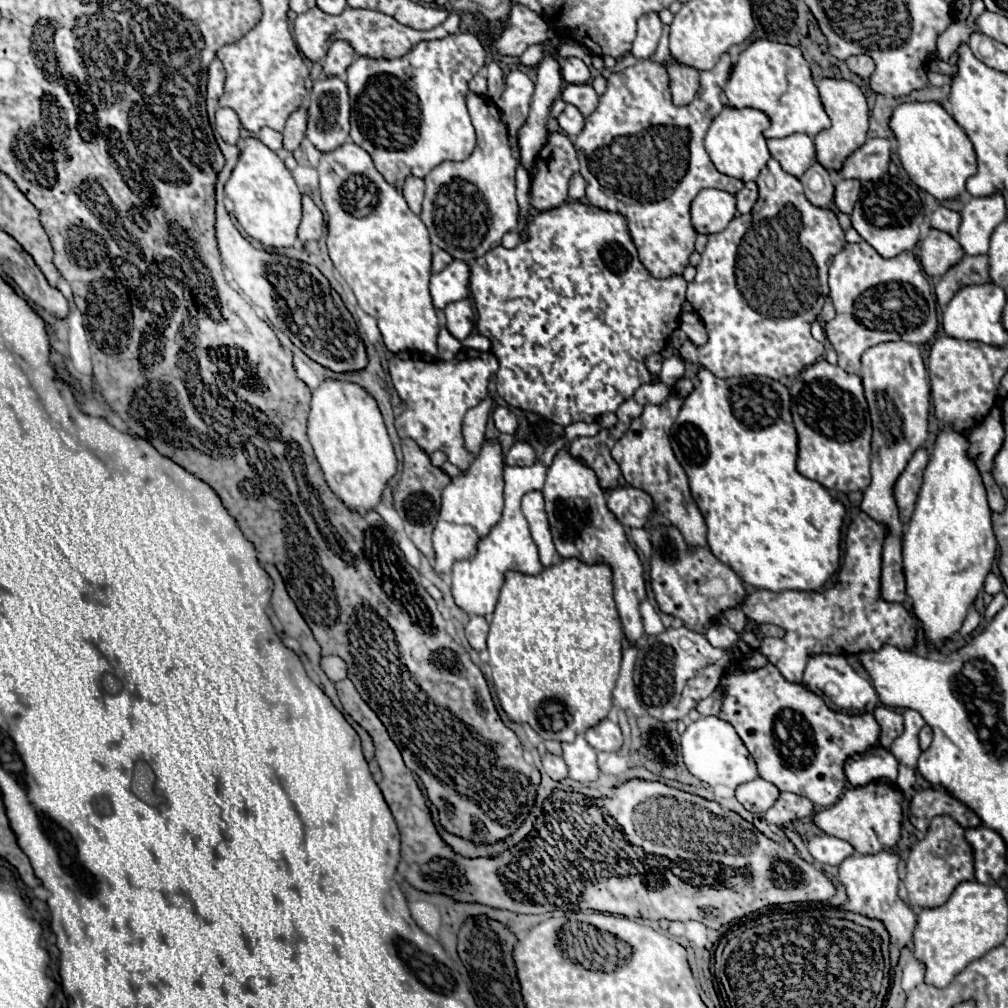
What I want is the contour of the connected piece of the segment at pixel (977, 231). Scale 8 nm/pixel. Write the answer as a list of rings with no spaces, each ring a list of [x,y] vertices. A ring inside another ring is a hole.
[[[1000,192],[992,196],[970,198],[962,210],[962,224],[958,242],[966,254],[986,254],[988,252],[988,236],[994,228],[1006,220],[1006,204]]]

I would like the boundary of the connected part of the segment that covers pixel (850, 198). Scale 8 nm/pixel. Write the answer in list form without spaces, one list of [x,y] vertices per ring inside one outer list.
[[[838,180],[836,182],[836,194],[834,202],[840,212],[850,214],[854,208],[854,202],[858,200],[860,194],[860,182],[858,180]]]

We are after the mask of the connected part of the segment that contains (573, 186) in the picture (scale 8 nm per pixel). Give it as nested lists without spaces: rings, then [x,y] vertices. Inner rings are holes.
[[[574,174],[570,180],[570,198],[572,200],[584,200],[584,190],[586,190],[586,182],[580,174]]]

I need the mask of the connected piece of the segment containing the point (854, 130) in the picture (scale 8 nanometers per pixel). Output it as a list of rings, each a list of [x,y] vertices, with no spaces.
[[[822,78],[818,82],[818,90],[820,90],[820,98],[822,98],[824,110],[828,112],[828,116],[832,120],[832,126],[828,130],[820,132],[814,138],[814,142],[816,142],[816,158],[826,170],[836,172],[836,168],[840,168],[840,164],[844,162],[844,156],[848,156],[848,152],[852,152],[852,148],[858,148],[866,140],[868,104],[866,104],[866,96],[862,94],[862,90],[854,82],[848,82],[848,80]]]

